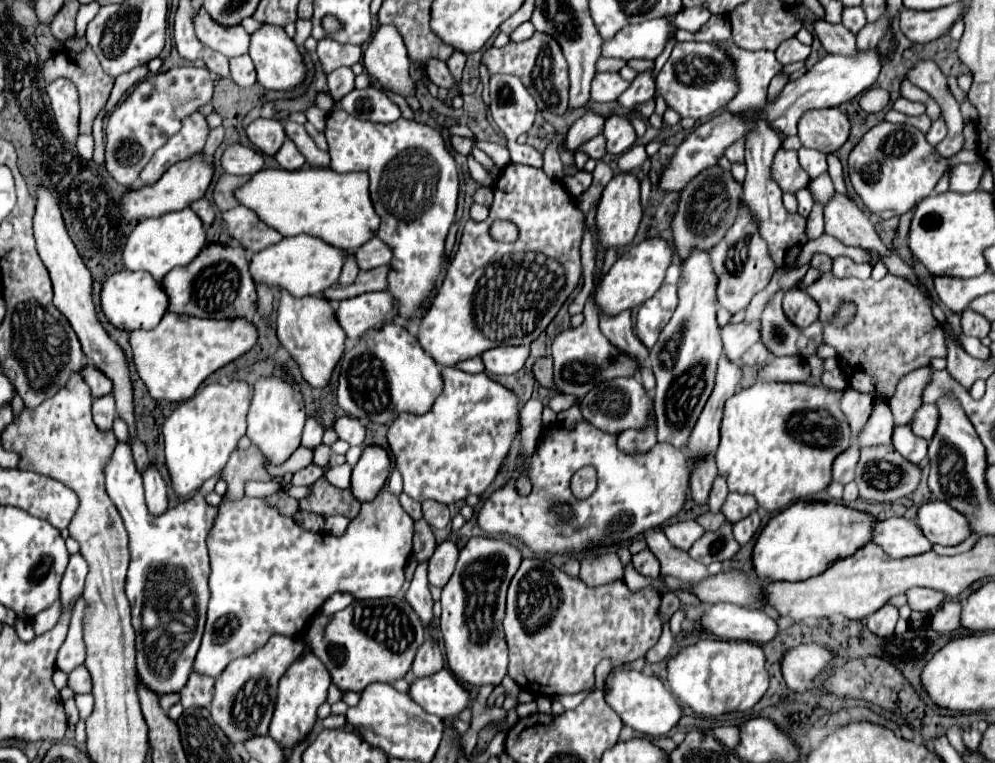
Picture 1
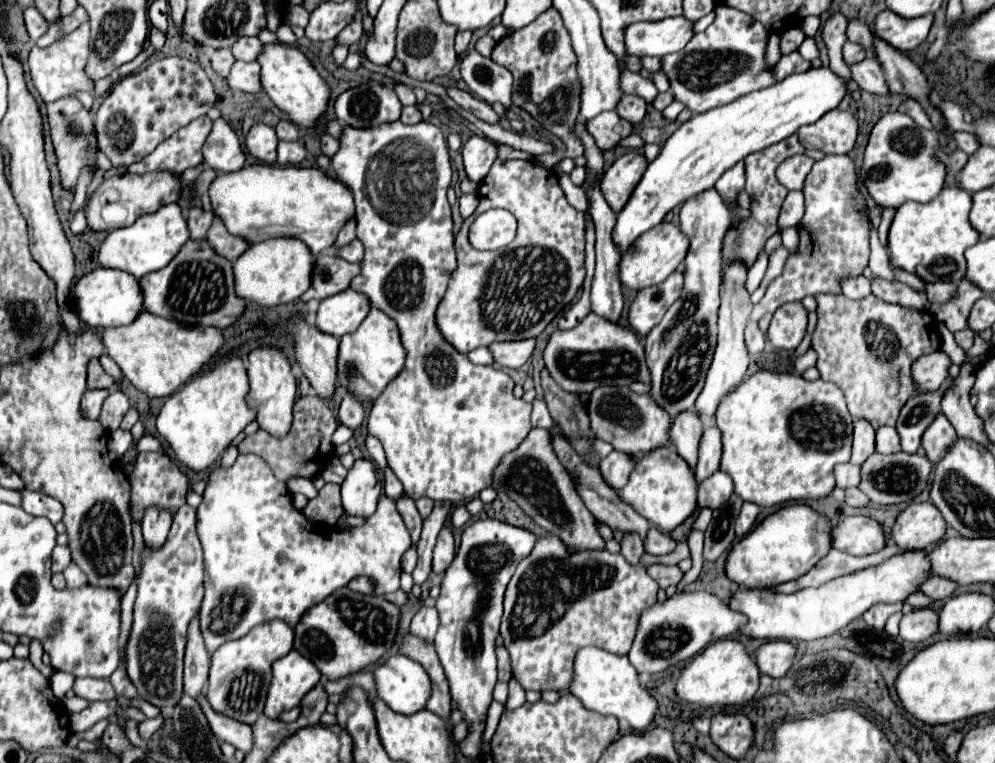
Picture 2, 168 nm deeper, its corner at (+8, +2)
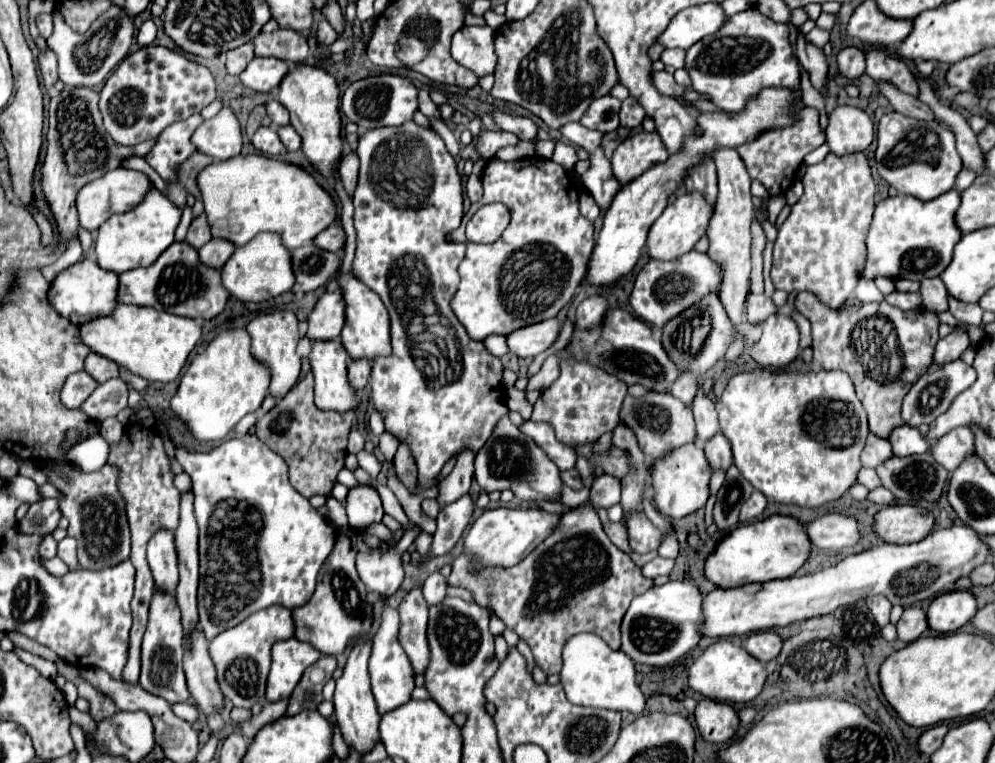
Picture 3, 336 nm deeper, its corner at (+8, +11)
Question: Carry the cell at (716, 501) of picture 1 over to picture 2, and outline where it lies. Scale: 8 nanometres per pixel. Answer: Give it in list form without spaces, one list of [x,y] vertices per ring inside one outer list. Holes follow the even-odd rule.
[[[707,423],[703,427],[703,437],[699,441],[699,461],[695,467],[697,481],[701,483],[711,473],[715,473],[715,469],[719,469],[719,461],[721,461],[721,433],[717,425]]]

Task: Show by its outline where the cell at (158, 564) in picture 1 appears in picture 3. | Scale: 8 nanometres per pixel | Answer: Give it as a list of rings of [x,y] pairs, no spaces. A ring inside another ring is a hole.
[[[153,590],[153,598],[149,604],[149,622],[143,636],[141,646],[141,678],[139,686],[155,696],[165,698],[169,704],[185,702],[189,698],[183,674],[183,626],[181,626],[181,612],[171,596],[165,590]]]

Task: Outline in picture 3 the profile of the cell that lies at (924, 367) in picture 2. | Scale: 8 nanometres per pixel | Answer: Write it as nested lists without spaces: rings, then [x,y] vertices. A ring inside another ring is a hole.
[[[957,328],[953,334],[949,334],[937,342],[935,354],[933,354],[933,364],[943,366],[943,364],[957,360],[965,352],[967,346],[969,346],[967,334],[961,328]]]

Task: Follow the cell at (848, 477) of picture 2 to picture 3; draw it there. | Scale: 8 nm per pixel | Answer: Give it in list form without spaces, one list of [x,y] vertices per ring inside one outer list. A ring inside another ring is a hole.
[[[861,468],[859,474],[857,474],[857,482],[863,484],[863,486],[867,486],[871,490],[871,488],[877,488],[879,486],[879,476],[871,468]]]

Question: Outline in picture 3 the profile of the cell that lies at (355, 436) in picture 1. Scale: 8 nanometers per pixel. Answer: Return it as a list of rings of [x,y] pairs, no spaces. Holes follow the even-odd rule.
[[[349,360],[349,384],[355,392],[363,390],[369,376],[371,376],[371,362],[369,360]]]

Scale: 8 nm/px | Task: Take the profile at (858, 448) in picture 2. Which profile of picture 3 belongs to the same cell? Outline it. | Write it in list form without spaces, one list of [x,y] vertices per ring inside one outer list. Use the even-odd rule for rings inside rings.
[[[869,434],[867,436],[867,444],[865,444],[863,452],[861,452],[861,464],[865,468],[875,468],[883,460],[887,460],[887,456],[893,456],[891,444],[885,438],[879,438],[875,434]]]

